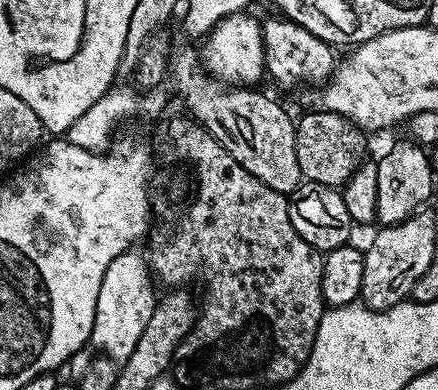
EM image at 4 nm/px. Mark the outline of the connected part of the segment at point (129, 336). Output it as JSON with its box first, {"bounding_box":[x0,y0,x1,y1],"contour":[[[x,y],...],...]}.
{"bounding_box":[90,250,156,362],"contour":[[[138,250],[120,254],[110,263],[100,282],[100,294],[96,298],[96,314],[90,335],[90,344],[98,347],[97,351],[101,355],[121,362],[128,358],[128,354],[132,354],[132,350],[136,350],[136,342],[140,342],[140,334],[144,334],[144,326],[148,326],[148,318],[152,318],[156,303],[153,286],[155,287],[147,261]]]}

